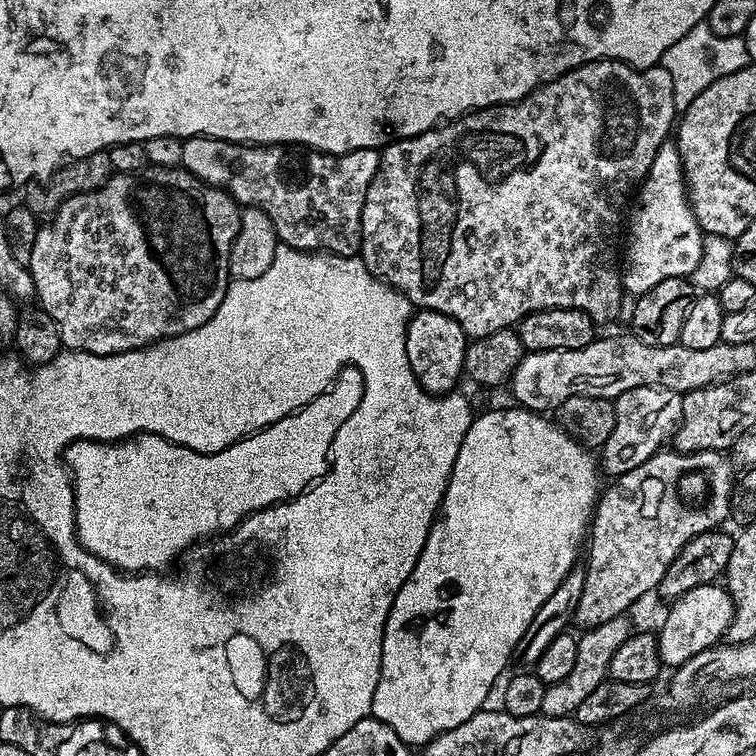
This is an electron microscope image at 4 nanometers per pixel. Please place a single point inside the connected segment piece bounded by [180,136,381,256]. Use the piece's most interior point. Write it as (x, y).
(314, 199)

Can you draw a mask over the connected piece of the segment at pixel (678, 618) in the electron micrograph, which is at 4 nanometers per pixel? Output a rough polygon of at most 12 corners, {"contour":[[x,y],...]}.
{"contour":[[720,582],[671,601],[655,638],[672,670],[727,637],[736,612]]}

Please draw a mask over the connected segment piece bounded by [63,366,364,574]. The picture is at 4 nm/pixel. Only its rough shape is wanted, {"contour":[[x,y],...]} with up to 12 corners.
{"contour":[[324,392],[226,450],[149,432],[64,452],[76,536],[164,570],[301,496],[364,402]]}

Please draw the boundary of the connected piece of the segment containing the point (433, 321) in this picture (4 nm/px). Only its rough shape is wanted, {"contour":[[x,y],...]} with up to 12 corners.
{"contour":[[413,311],[406,358],[425,392],[464,376],[469,336],[454,318]]}

